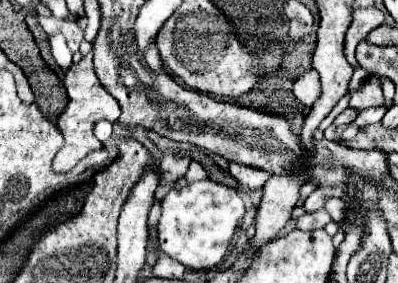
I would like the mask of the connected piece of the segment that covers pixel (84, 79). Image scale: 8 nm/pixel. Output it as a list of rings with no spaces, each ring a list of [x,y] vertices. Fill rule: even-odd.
[[[91,52],[87,56],[83,56],[81,62],[73,62],[71,64],[71,68],[65,74],[65,82],[63,84],[65,84],[69,102],[67,102],[65,110],[59,114],[59,118],[57,118],[57,128],[59,128],[59,132],[65,138],[63,148],[53,158],[53,170],[59,172],[59,174],[69,172],[91,150],[103,148],[103,144],[93,136],[93,126],[99,120],[115,122],[119,118],[119,114],[121,114],[121,108],[119,108],[117,100],[97,80],[97,74],[95,74],[93,62],[91,62]]]

